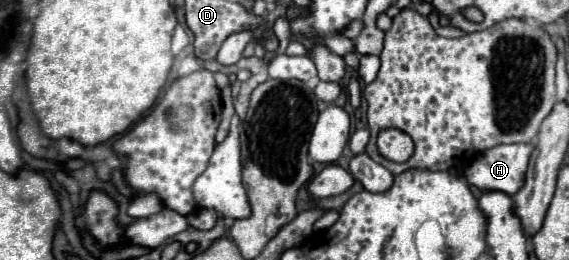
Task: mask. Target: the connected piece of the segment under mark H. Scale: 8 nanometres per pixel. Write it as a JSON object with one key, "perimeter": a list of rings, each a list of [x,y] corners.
{"perimeter":[[[497,145],[483,151],[467,169],[465,179],[479,191],[515,195],[525,183],[525,171],[533,145]]]}

